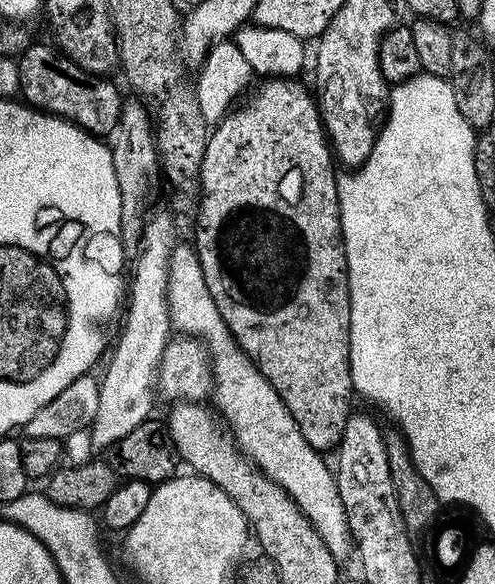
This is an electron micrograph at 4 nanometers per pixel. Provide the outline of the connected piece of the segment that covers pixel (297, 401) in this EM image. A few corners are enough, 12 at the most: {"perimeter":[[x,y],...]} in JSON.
{"perimeter":[[267,77],[209,131],[192,245],[308,444],[352,413],[339,175]]}

